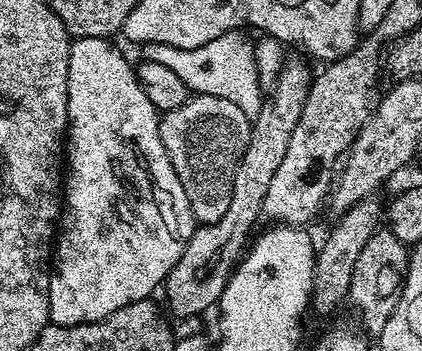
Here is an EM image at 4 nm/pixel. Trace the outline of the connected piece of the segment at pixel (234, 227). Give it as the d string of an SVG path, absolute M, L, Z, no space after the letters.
M287 57L283 61L282 70L269 87L260 112L251 121L248 148L244 148L244 156L232 180L232 202L228 204L228 212L224 212L220 220L199 225L188 240L180 260L176 260L172 272L168 272L164 291L171 315L194 318L209 306L210 309L217 307L226 281L255 233L254 225L260 222L264 196L268 196L268 184L272 184L272 176L276 176L276 168L280 168L280 160L284 160L284 152L288 152L288 140L292 140L300 112L304 112L304 100L308 100L312 70L301 62L301 57L298 58Z

